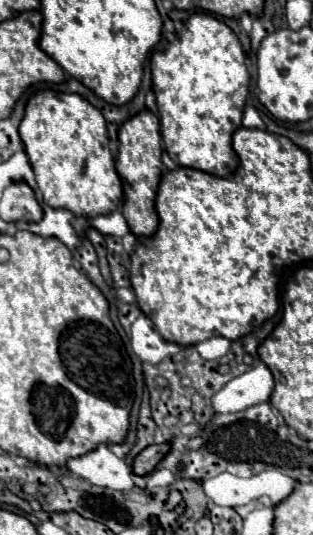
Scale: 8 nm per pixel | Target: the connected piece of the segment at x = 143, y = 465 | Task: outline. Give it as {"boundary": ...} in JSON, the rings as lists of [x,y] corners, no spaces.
{"boundary":[[[168,443],[146,447],[140,455],[136,455],[136,459],[132,463],[132,471],[136,475],[148,475],[150,471],[154,471],[154,467],[160,463],[160,459],[168,453],[168,449],[170,449]]]}

